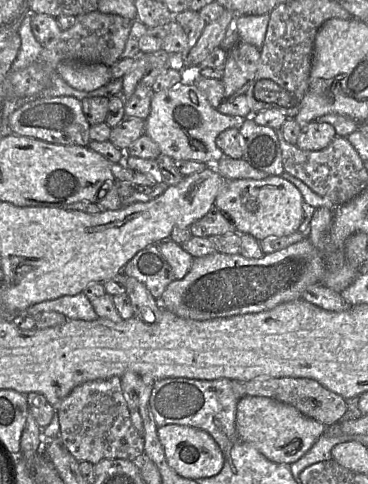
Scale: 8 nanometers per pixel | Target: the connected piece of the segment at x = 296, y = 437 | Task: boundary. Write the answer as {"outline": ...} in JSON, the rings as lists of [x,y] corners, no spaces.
{"outline":[[[246,396],[239,400],[235,424],[244,442],[253,445],[268,460],[282,464],[299,460],[327,430],[327,426],[305,416],[295,407],[259,396]]]}

